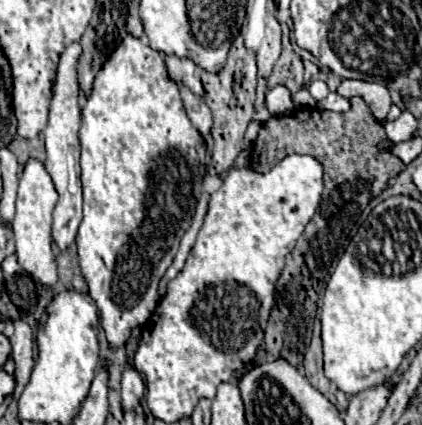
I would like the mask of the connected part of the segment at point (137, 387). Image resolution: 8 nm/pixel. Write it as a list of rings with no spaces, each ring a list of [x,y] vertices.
[[[126,365],[122,373],[122,405],[124,409],[134,409],[140,405],[144,397],[144,381],[142,377],[134,371],[134,367]]]

